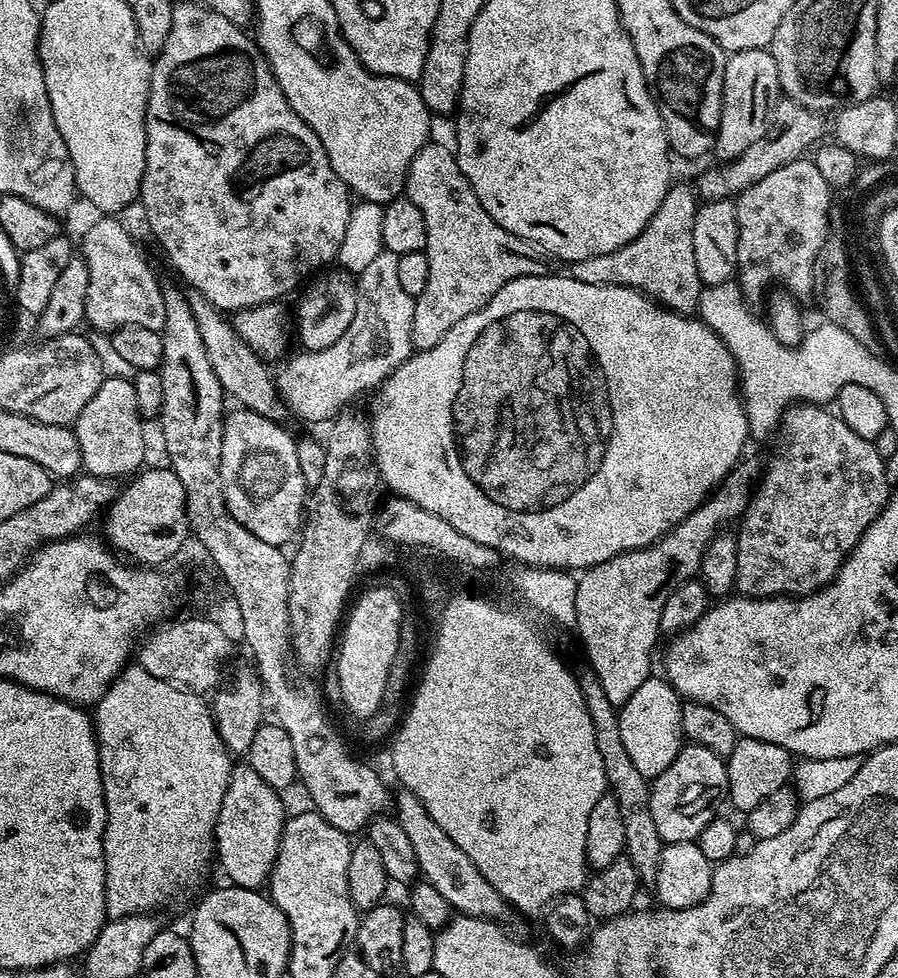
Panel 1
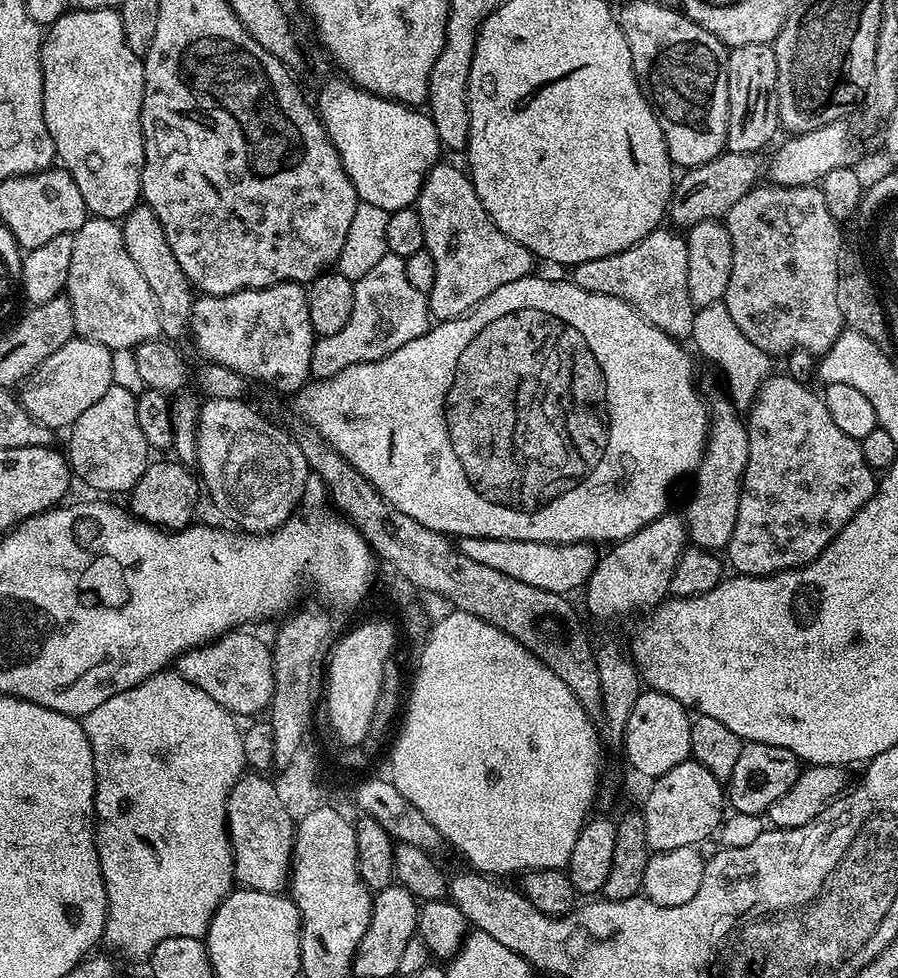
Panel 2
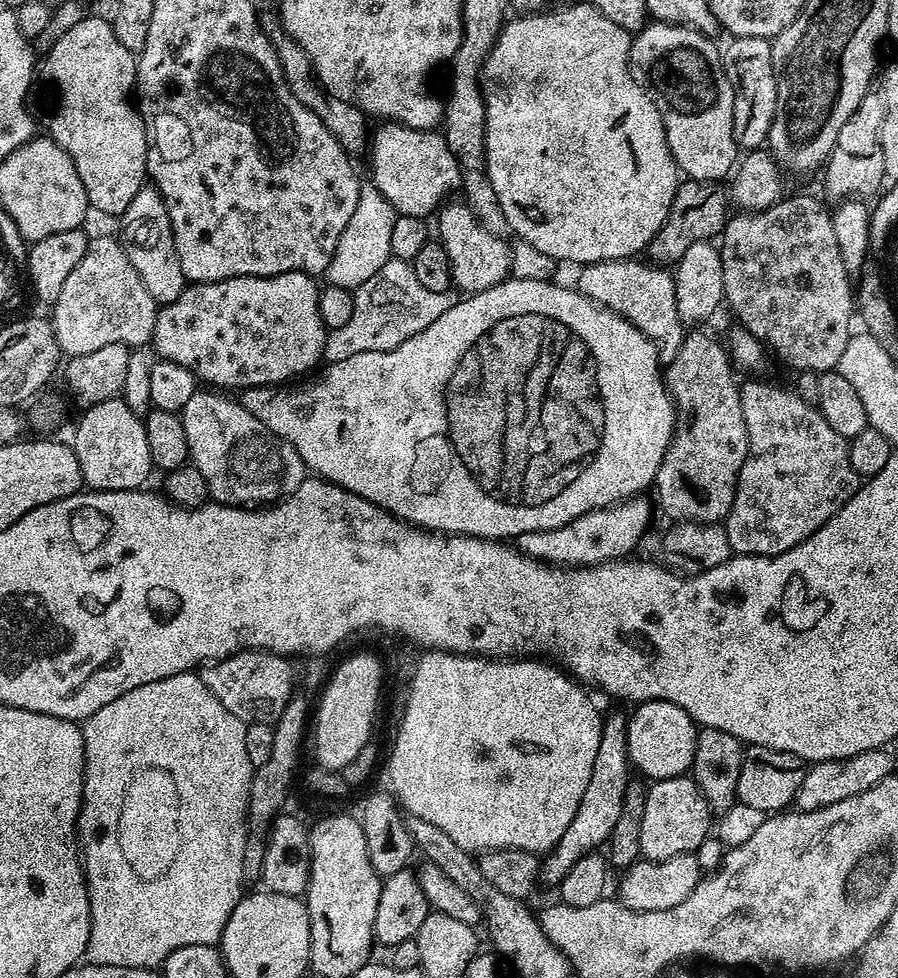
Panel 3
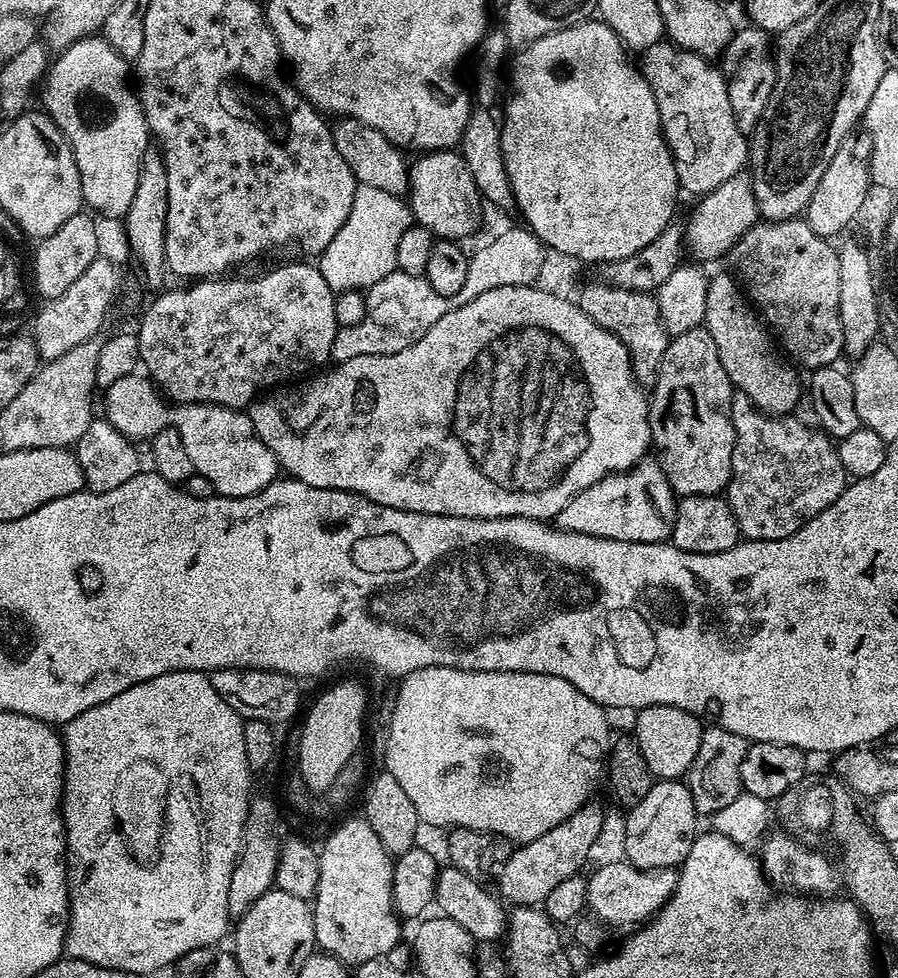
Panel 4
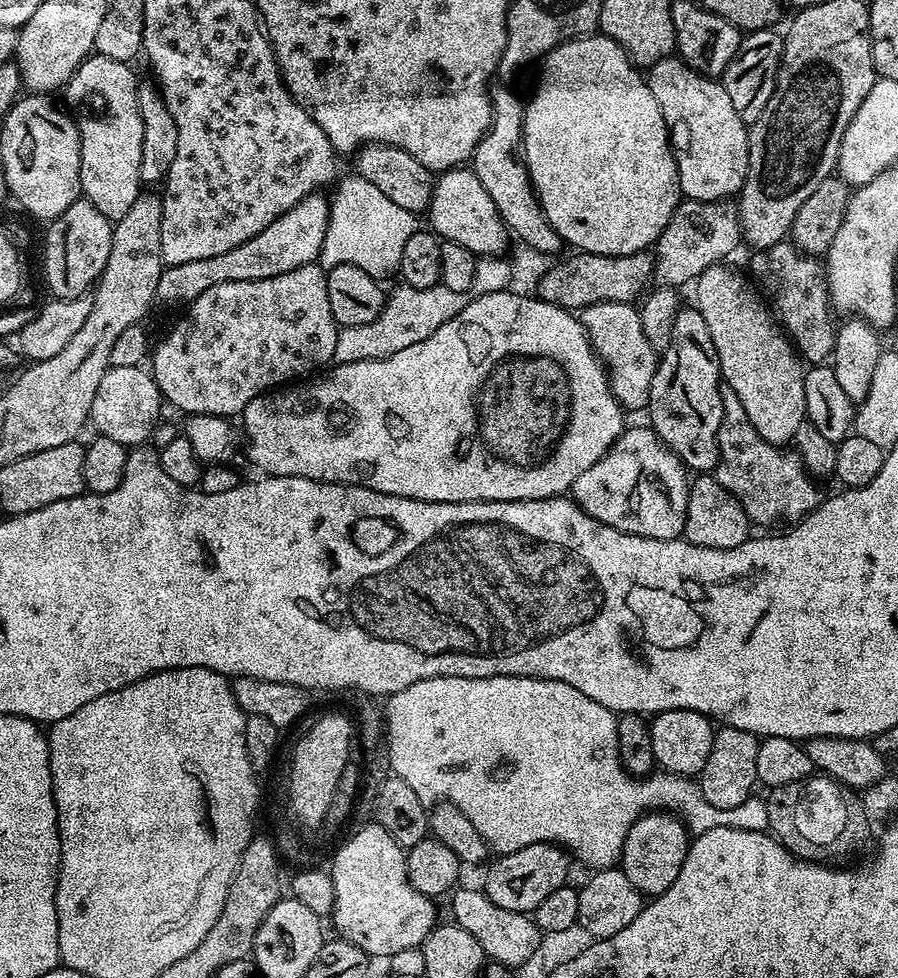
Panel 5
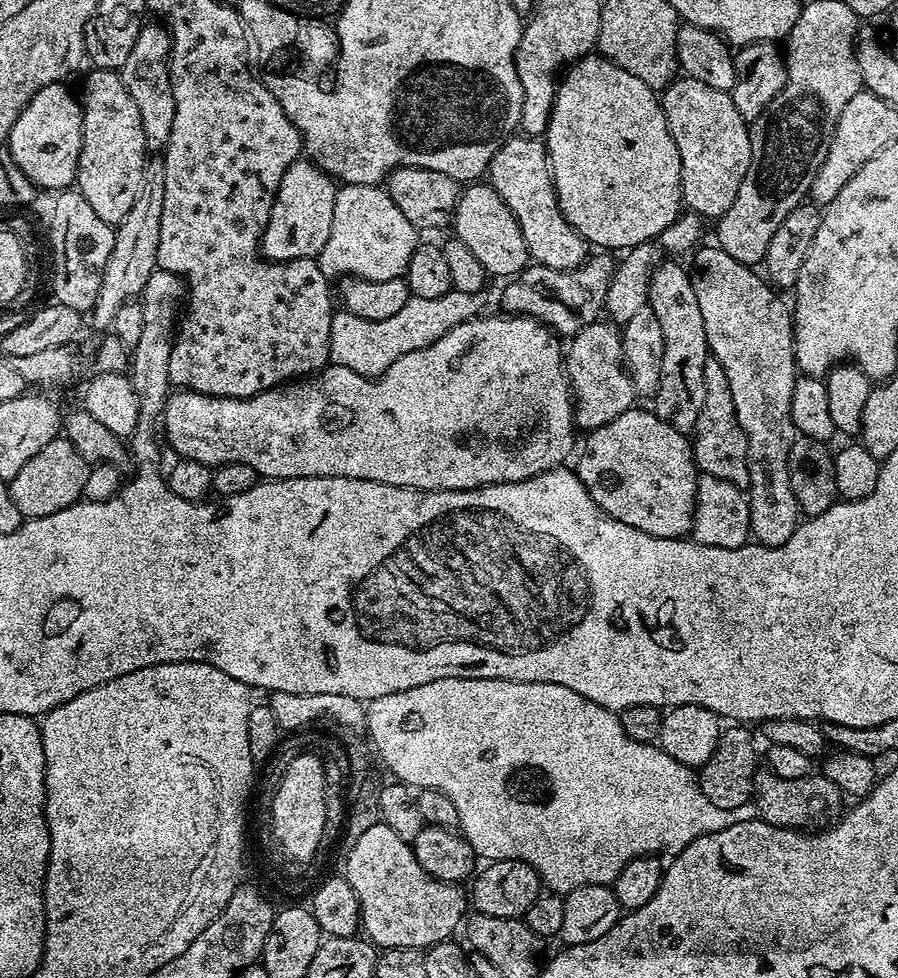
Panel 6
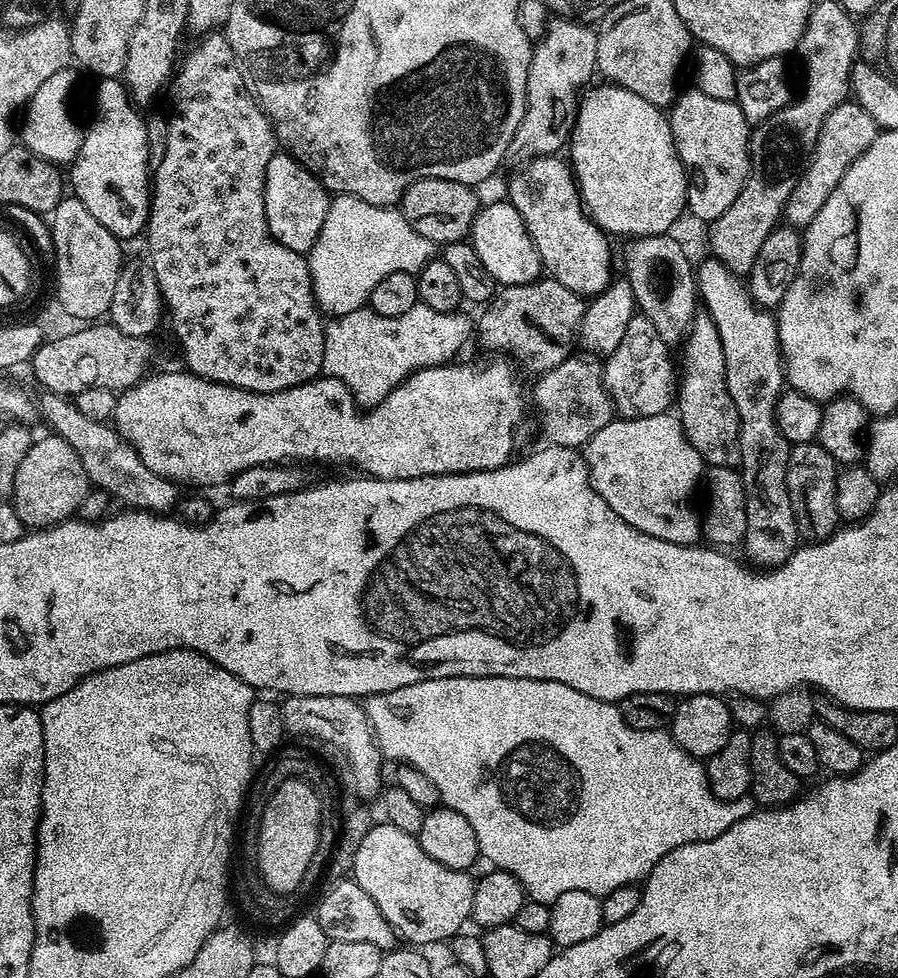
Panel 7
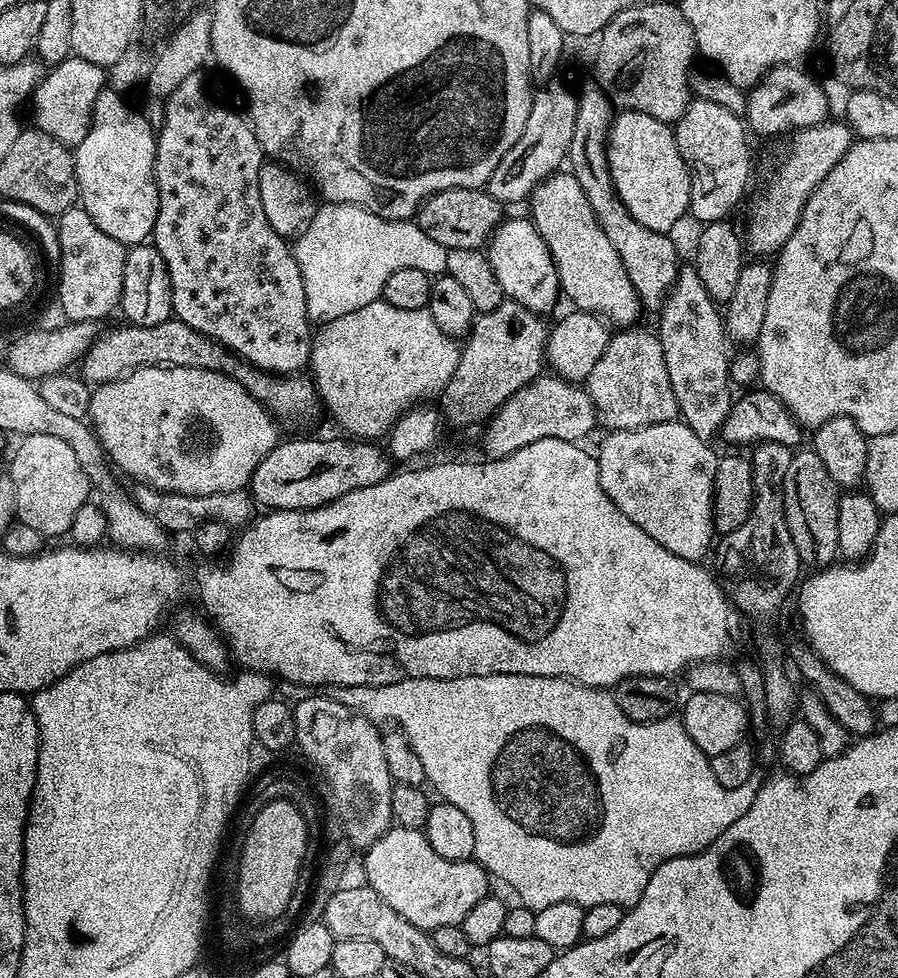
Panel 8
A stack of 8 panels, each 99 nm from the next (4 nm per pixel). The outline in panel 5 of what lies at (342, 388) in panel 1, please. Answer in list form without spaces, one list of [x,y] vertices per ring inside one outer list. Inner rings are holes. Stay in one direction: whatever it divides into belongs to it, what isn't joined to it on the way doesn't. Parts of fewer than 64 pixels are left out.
[[[399,286],[387,293],[384,309],[374,322],[366,322],[366,326],[340,328],[337,334],[336,364],[349,364],[359,360],[381,360],[390,354],[398,354],[398,350],[406,350],[414,342],[422,342],[438,330],[450,318],[454,318],[468,305],[470,299],[467,292],[446,290],[443,286],[418,290],[407,286]]]

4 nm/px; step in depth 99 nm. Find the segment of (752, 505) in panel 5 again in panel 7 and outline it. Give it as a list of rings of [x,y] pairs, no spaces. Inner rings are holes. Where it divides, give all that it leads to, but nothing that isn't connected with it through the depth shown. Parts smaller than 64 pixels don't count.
[[[697,311],[692,319],[692,327],[682,341],[683,348],[684,373],[681,376],[679,373],[678,376],[678,415],[686,438],[692,443],[694,450],[698,450],[705,465],[713,468],[736,468],[740,463],[740,415],[726,386],[726,354],[722,354],[722,338],[718,338],[718,326],[714,326],[707,311]]]

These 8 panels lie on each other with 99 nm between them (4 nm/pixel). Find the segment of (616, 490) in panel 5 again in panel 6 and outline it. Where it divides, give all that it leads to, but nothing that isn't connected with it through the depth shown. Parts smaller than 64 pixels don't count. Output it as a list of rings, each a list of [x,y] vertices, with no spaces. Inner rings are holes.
[[[633,406],[614,418],[614,422],[593,428],[585,436],[588,437],[584,440],[580,461],[574,464],[574,471],[586,486],[590,498],[594,498],[606,515],[618,522],[626,522],[626,526],[634,526],[634,530],[642,530],[658,538],[678,540],[691,533],[692,515],[696,509],[698,469],[689,437],[685,433],[666,423],[655,411],[643,412],[639,406]]]

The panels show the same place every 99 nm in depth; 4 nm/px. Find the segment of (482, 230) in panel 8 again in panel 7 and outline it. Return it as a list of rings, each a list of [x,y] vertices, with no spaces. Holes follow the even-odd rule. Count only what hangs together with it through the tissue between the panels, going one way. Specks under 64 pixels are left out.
[[[422,178],[418,182],[414,182],[407,190],[404,191],[402,201],[402,211],[406,222],[412,224],[414,230],[418,230],[418,234],[422,234],[422,238],[431,240],[437,246],[445,244],[453,244],[456,240],[463,240],[472,231],[472,223],[477,212],[482,207],[482,200],[476,197],[477,189],[475,187],[459,184],[458,182],[450,182],[442,178]]]

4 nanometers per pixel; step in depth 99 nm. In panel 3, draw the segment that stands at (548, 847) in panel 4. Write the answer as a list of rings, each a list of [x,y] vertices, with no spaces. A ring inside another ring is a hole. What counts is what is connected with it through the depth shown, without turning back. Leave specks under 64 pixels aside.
[[[612,712],[603,717],[602,734],[598,742],[598,754],[594,758],[594,770],[590,770],[590,782],[586,786],[586,794],[582,794],[582,802],[578,802],[578,810],[572,816],[570,826],[566,826],[566,834],[558,838],[558,842],[543,857],[540,865],[540,880],[543,883],[558,886],[566,874],[570,874],[570,866],[578,862],[586,854],[603,849],[612,837],[614,825],[622,814],[622,798],[626,798],[626,790],[630,783],[630,761],[628,758],[628,716],[625,713]]]

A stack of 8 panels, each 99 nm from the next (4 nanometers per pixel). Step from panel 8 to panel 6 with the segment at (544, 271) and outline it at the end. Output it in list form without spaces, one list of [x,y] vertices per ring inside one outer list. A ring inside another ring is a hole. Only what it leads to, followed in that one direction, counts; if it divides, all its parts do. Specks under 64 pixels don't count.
[[[472,182],[461,191],[454,213],[455,239],[466,242],[466,247],[478,257],[489,277],[515,278],[529,267],[530,257],[522,230],[506,202],[493,190],[491,183]]]

